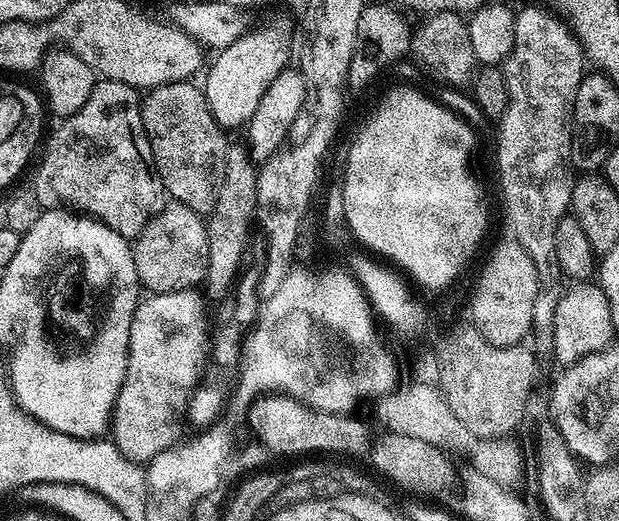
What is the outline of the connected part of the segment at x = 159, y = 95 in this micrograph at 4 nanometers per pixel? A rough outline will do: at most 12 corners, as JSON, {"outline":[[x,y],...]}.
{"outline":[[188,80],[141,120],[166,194],[208,215],[229,141]]}

